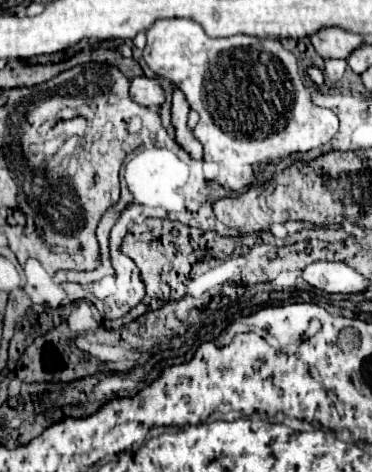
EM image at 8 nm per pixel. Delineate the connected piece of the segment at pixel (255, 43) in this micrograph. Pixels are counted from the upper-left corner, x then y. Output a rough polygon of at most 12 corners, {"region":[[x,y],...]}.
{"region":[[146,31],[146,65],[200,113],[220,185],[330,143],[276,39]]}

